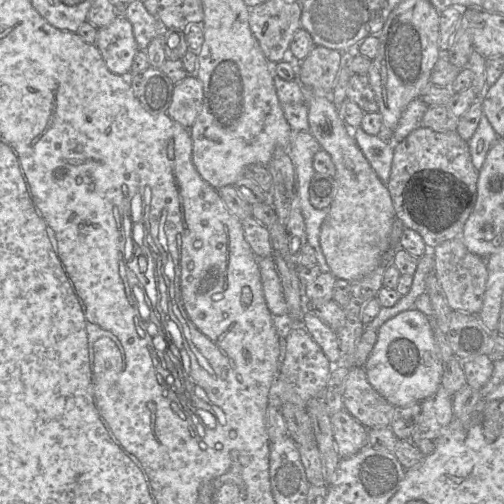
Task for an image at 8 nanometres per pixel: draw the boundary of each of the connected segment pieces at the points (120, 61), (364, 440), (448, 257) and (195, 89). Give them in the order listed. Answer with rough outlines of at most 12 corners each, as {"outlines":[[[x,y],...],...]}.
{"outlines":[[[127,18],[99,28],[95,45],[112,73],[130,76],[139,49]],[[346,410],[330,416],[340,458],[368,445],[368,429]],[[457,236],[436,246],[434,273],[449,307],[478,315],[486,259]],[[195,75],[175,84],[167,114],[190,129],[203,103]]]}

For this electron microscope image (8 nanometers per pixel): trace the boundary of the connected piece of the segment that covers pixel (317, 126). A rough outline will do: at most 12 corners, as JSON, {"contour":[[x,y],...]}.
{"contour":[[302,87],[337,191],[320,247],[355,282],[390,249],[396,218],[331,97]]}

